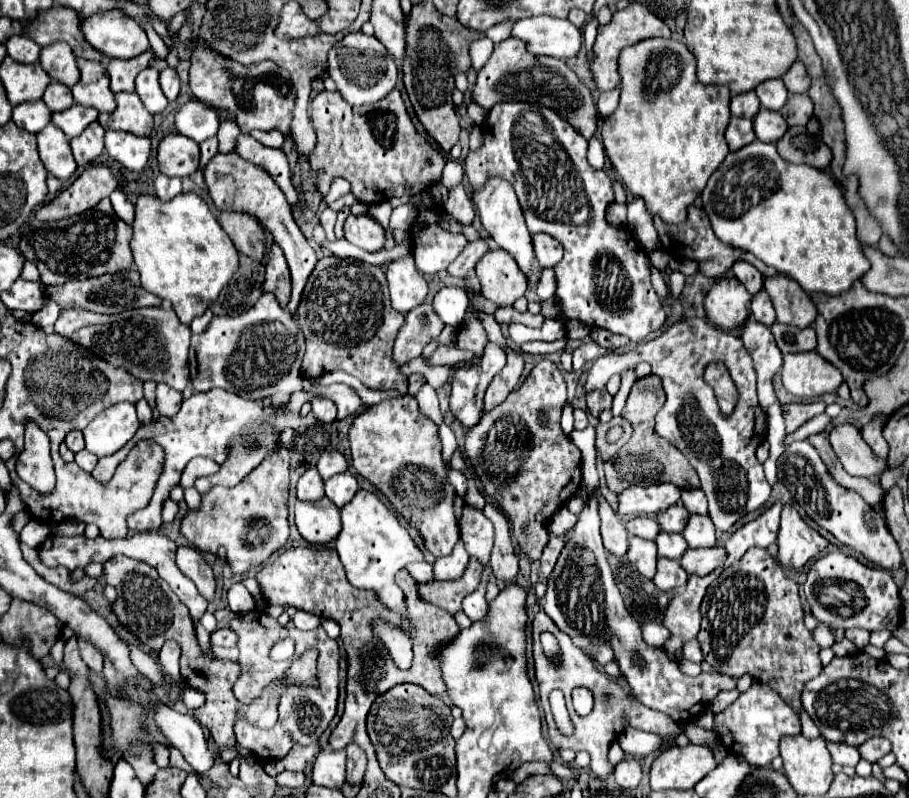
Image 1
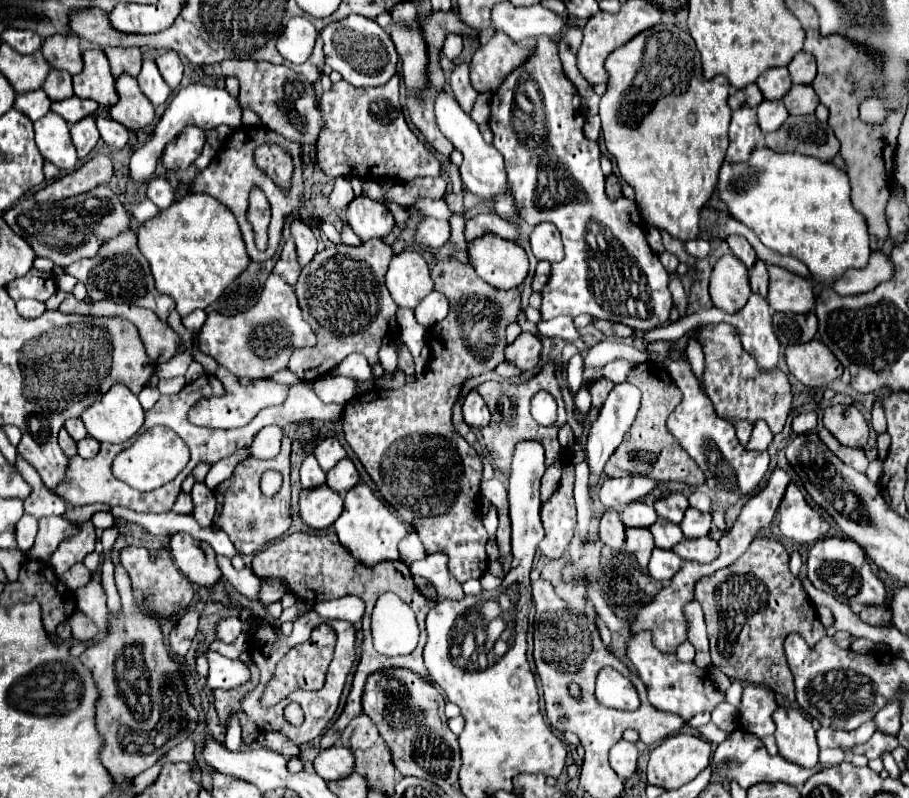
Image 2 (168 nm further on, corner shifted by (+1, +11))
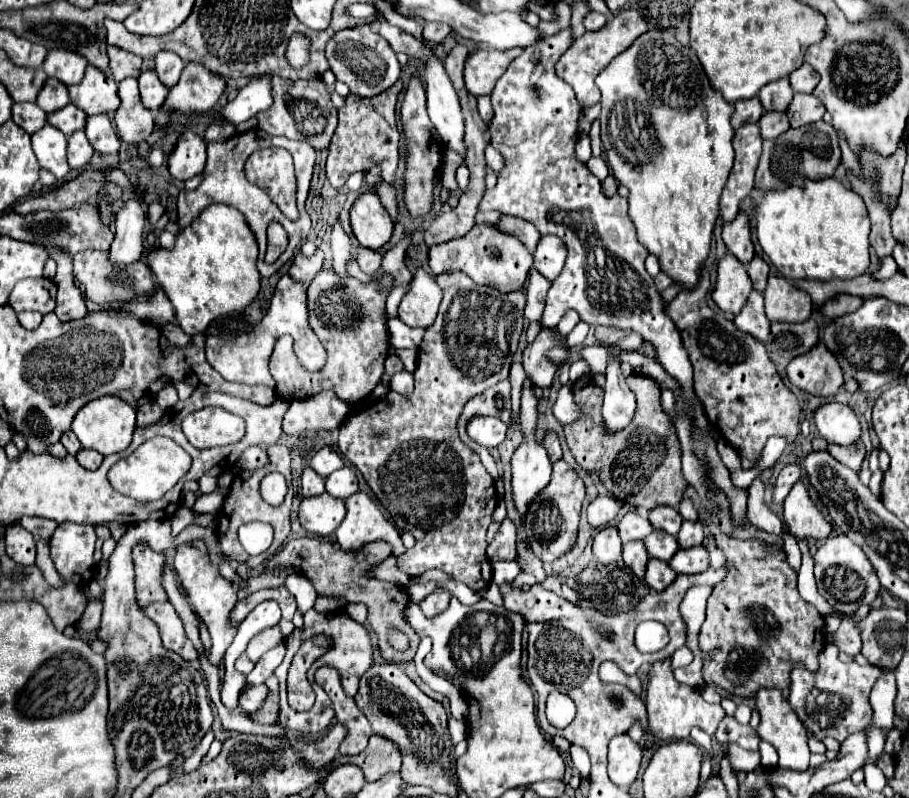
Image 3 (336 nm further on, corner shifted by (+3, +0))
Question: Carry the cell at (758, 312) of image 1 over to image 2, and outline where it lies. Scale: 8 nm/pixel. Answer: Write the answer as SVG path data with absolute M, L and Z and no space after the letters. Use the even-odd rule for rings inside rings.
M756 260L754 266L750 268L750 286L752 286L752 292L760 296L768 294L768 270L766 270L766 264L760 260Z

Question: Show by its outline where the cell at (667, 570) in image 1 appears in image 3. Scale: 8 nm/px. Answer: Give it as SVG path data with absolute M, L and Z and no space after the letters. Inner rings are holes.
M650 559L650 561L648 561L646 583L648 583L652 589L664 591L676 577L678 577L678 573L674 573L674 569L670 569L670 565L668 565L666 561L658 561L658 559Z

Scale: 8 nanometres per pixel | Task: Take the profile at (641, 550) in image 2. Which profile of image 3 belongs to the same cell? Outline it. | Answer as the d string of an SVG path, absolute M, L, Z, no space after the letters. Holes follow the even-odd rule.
M630 541L630 545L624 545L624 563L632 569L632 573L638 579L644 579L648 553L644 547L644 541Z

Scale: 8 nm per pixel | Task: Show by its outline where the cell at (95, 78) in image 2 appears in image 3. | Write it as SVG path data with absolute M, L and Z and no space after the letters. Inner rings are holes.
M88 65L84 79L70 87L70 103L84 109L86 115L112 113L120 105L118 83L108 73Z

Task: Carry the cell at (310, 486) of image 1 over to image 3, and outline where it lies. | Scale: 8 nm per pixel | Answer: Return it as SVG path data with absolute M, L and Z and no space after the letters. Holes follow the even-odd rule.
M306 467L302 473L302 489L300 493L304 497L314 497L324 493L324 477L320 477L312 467Z

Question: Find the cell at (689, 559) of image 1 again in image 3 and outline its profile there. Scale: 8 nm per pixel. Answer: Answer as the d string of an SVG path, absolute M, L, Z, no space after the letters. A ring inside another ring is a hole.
M704 547L678 549L678 553L670 559L670 567L676 573L702 573L710 567L708 551Z

